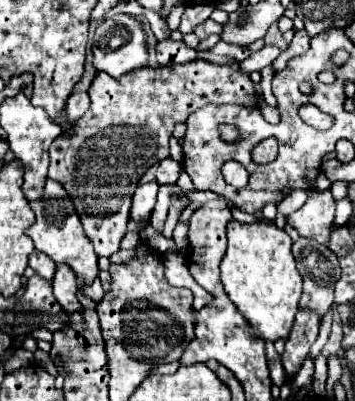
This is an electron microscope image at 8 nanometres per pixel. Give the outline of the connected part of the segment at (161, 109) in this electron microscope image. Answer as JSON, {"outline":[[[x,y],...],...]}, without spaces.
{"outline":[[[205,59],[173,67],[143,67],[119,79],[105,73],[95,75],[89,87],[91,107],[49,149],[49,179],[59,181],[69,199],[73,199],[87,239],[99,257],[111,257],[119,251],[121,239],[127,233],[135,187],[151,165],[169,155],[173,125],[185,123],[193,111],[207,103],[257,105],[253,95],[255,85],[249,75],[239,73],[237,65],[215,65]]]}

